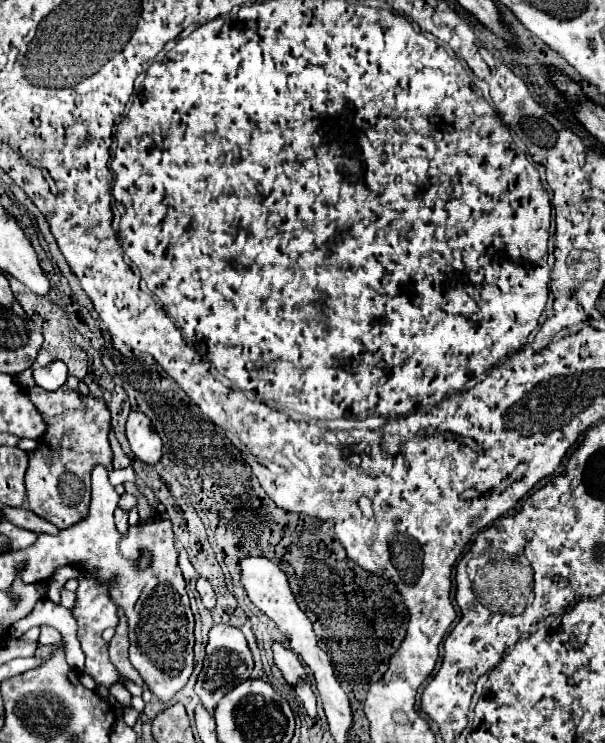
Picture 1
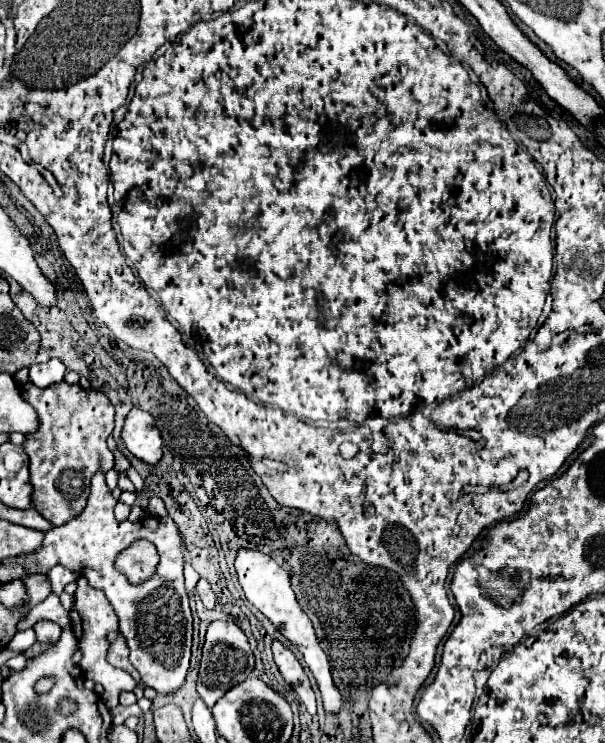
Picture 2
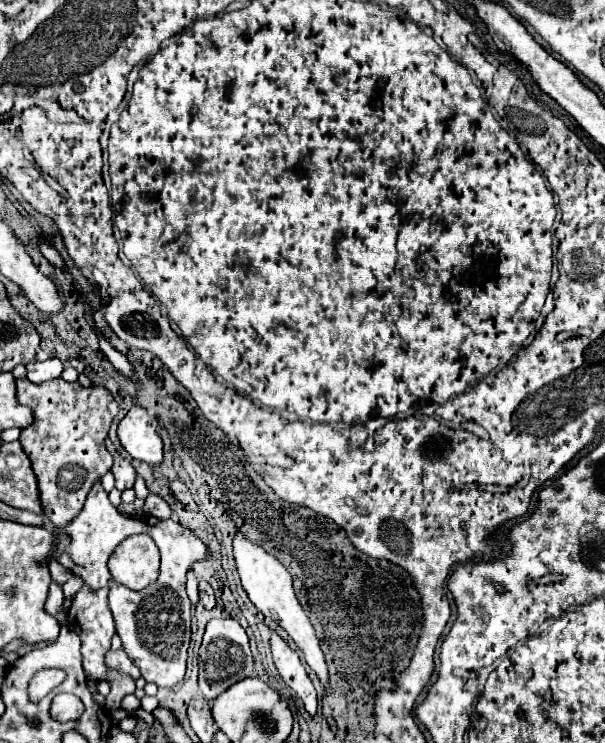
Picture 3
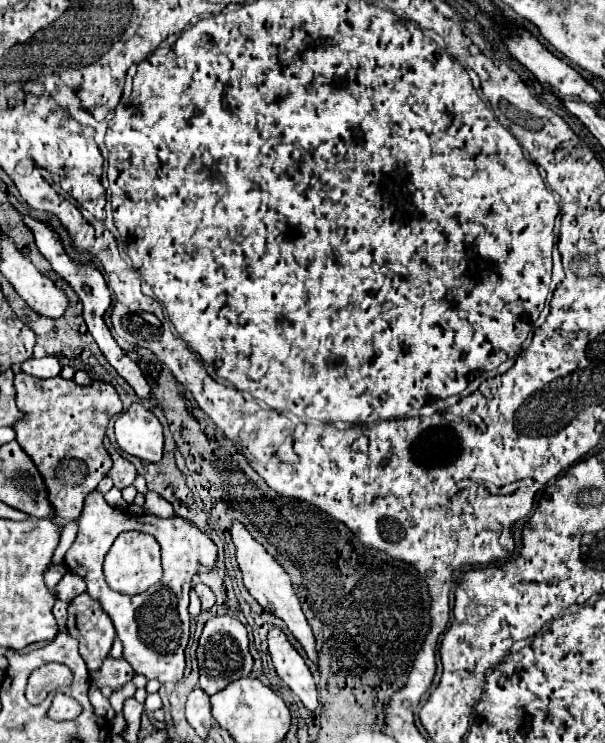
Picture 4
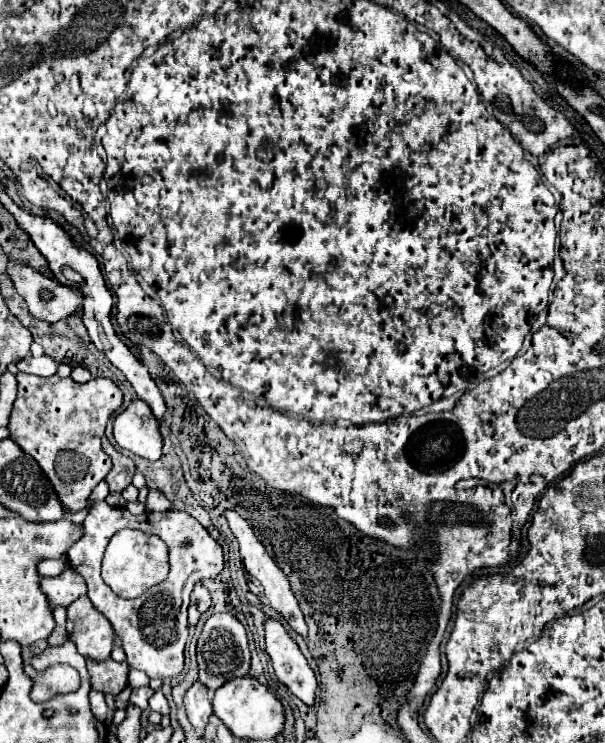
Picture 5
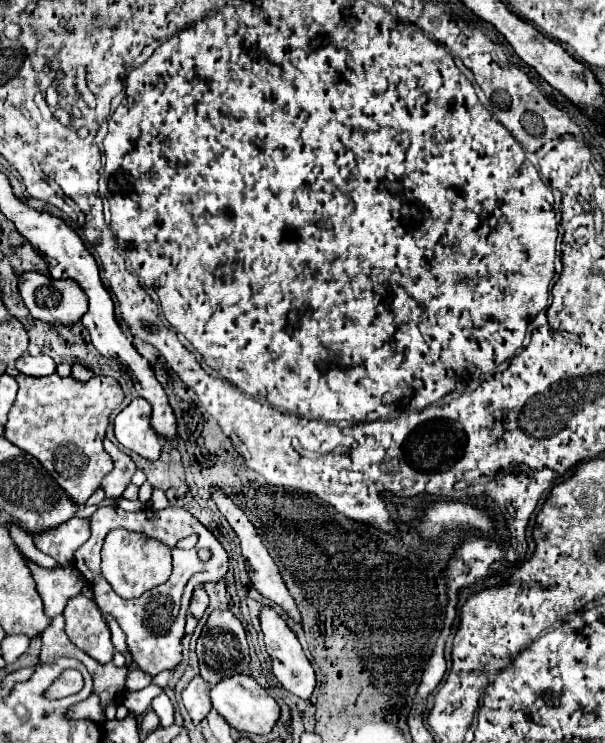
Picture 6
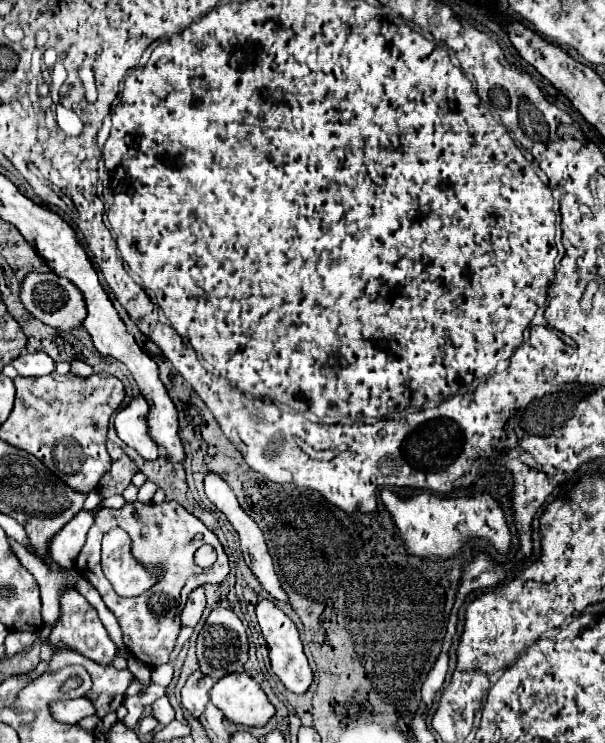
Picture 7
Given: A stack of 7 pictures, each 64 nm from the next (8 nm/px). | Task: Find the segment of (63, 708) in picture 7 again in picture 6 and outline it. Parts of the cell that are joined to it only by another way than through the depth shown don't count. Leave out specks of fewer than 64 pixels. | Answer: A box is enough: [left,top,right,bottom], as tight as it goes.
[68,692,106,722]

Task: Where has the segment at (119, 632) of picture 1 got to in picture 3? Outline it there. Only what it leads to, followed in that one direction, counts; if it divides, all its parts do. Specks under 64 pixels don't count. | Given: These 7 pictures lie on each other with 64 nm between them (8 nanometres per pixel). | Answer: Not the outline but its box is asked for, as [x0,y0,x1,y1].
[106,648,140,678]

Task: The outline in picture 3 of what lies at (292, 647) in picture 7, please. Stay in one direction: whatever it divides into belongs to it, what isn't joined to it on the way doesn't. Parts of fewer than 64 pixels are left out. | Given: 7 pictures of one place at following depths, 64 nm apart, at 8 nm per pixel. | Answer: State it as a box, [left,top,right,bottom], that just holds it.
[272,634,318,716]

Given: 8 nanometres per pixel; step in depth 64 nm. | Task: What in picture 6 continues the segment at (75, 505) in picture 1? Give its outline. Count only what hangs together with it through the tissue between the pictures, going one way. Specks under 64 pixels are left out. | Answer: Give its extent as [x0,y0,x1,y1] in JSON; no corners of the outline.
[4,374,124,506]

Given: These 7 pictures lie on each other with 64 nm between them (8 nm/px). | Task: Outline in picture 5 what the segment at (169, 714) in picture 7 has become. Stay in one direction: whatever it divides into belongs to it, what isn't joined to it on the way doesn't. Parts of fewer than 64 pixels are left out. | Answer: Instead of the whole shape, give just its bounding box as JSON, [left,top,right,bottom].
[148,690,170,726]

